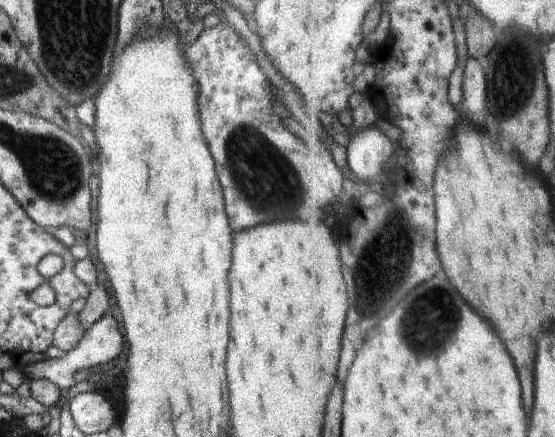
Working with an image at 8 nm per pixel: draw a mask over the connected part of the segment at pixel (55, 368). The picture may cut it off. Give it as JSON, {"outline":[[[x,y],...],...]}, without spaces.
{"outline":[[[110,313],[102,316],[96,323],[93,323],[84,333],[82,340],[66,353],[64,357],[47,358],[46,360],[33,365],[26,366],[24,375],[27,379],[44,378],[55,383],[60,390],[68,391],[75,384],[76,373],[82,369],[96,367],[96,365],[104,366],[110,361],[116,361],[120,355],[124,353],[124,333],[118,327],[118,323],[112,319]]]}

